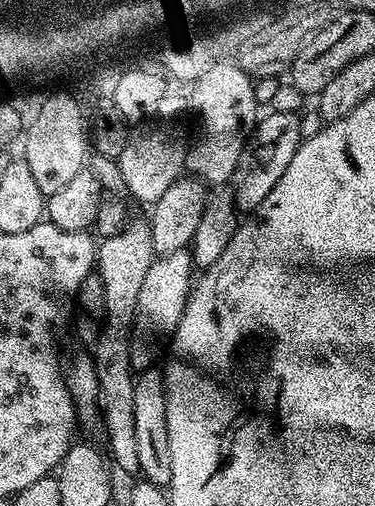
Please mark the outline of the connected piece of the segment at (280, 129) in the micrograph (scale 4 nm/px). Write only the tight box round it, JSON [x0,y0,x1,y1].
[228,112,301,213]

